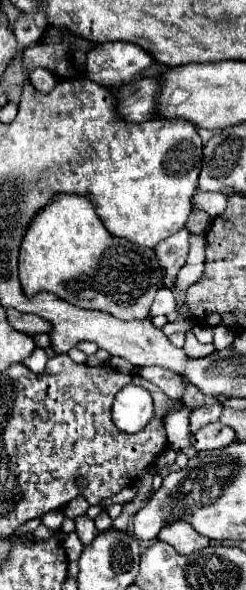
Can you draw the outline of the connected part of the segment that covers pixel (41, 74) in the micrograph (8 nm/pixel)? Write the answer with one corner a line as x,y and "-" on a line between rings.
35,69
35,73
29,73
29,83
33,85
33,89
37,89
39,93
51,93
55,87
55,77
51,77
51,73
47,73
45,69

